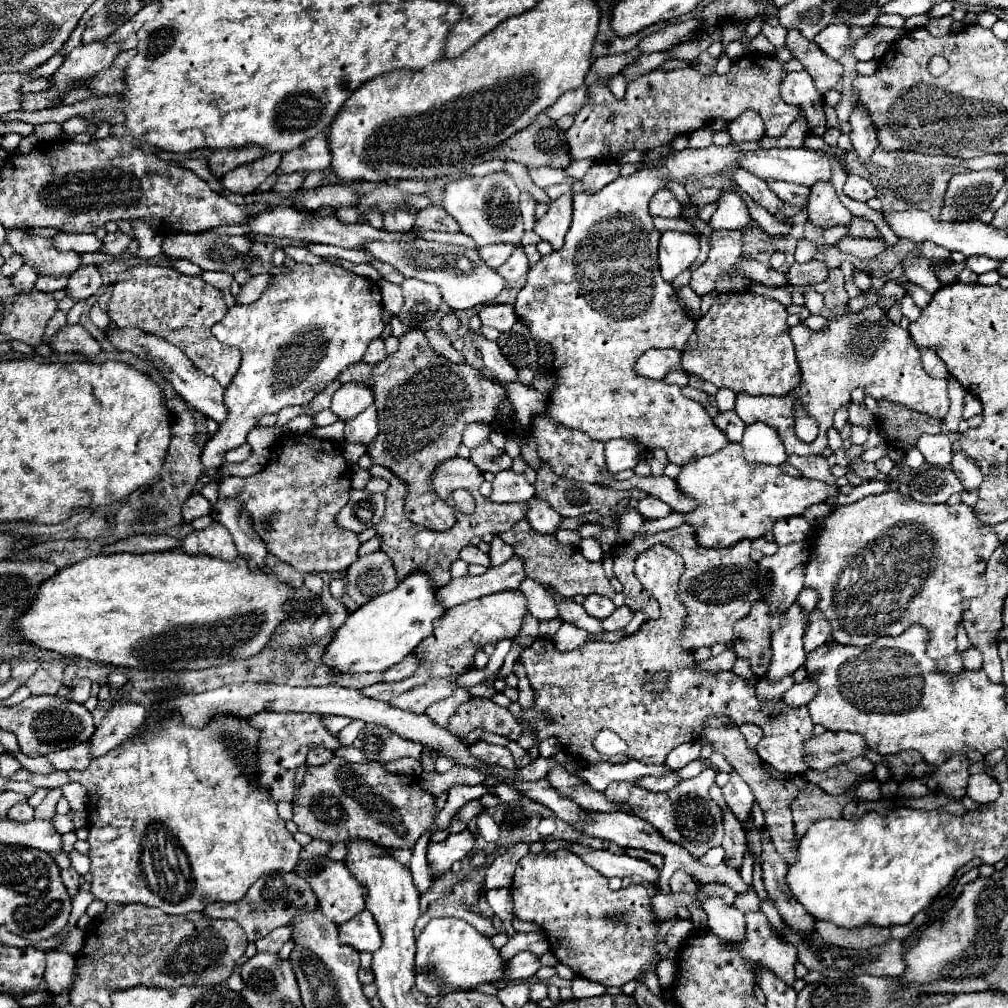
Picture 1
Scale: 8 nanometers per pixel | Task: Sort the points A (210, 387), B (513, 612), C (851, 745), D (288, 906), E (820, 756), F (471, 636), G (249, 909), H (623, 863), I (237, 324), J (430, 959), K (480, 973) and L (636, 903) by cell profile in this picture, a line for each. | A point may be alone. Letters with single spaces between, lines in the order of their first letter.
A
B F
C E
D G
H
I
J K
L

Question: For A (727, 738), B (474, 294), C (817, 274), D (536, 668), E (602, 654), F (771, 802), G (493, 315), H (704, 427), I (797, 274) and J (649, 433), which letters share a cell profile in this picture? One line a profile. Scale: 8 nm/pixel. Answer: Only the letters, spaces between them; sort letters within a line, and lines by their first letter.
A F
B
C I
D E
G
H J

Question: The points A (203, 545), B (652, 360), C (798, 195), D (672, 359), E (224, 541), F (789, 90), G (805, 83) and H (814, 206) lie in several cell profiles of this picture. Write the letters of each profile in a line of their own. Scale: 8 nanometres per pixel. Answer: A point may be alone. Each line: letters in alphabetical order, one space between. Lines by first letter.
A E
B D
C
F G
H

